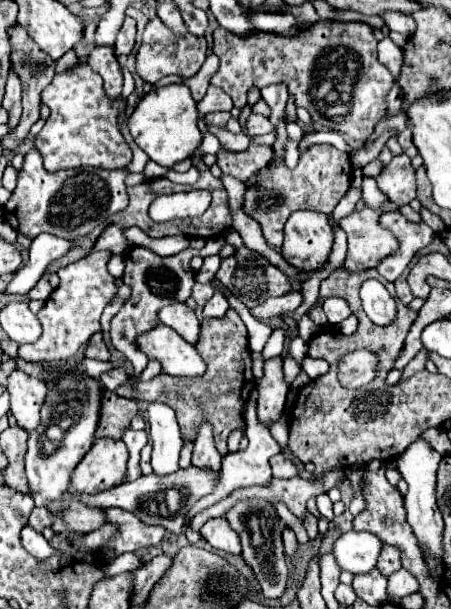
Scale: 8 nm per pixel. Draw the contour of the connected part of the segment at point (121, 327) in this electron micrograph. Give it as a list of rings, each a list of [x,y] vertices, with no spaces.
[[[131,247],[129,255],[125,257],[125,275],[123,283],[131,287],[131,297],[123,303],[121,311],[113,317],[111,321],[111,341],[113,345],[133,363],[135,375],[131,377],[131,383],[137,381],[139,373],[147,365],[147,357],[137,349],[135,337],[139,333],[145,333],[153,329],[153,325],[159,323],[157,313],[161,307],[173,303],[173,301],[187,301],[191,295],[191,287],[195,281],[195,273],[189,265],[191,257],[195,257],[195,249],[185,249],[183,255],[171,255],[171,257],[161,257],[153,253],[147,247]]]

